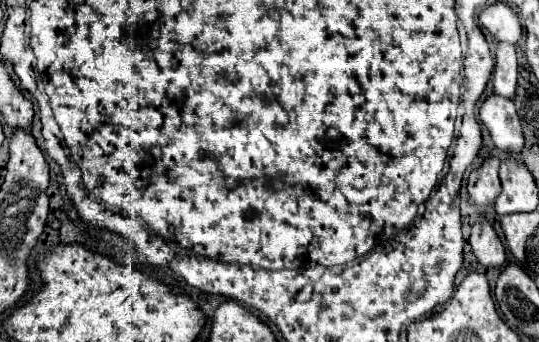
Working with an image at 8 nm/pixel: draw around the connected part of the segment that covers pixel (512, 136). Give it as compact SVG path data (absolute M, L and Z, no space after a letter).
M497 94L487 96L479 110L479 118L491 132L491 138L497 148L509 152L519 152L523 148L523 130L517 108L511 98L505 100Z

